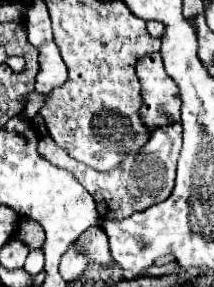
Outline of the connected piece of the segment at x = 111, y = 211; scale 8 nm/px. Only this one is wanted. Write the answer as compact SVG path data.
M173 122L169 128L155 128L151 132L149 142L137 154L129 154L121 162L121 166L111 172L95 172L93 168L87 168L85 164L73 160L63 148L53 144L49 136L41 138L37 150L51 164L71 172L91 192L101 218L121 220L121 218L131 216L133 212L147 210L149 206L159 204L165 198L169 198L175 184L175 166L177 166L177 158L181 150L181 122Z

